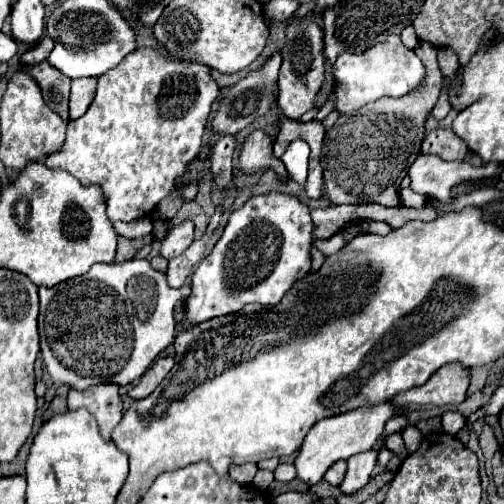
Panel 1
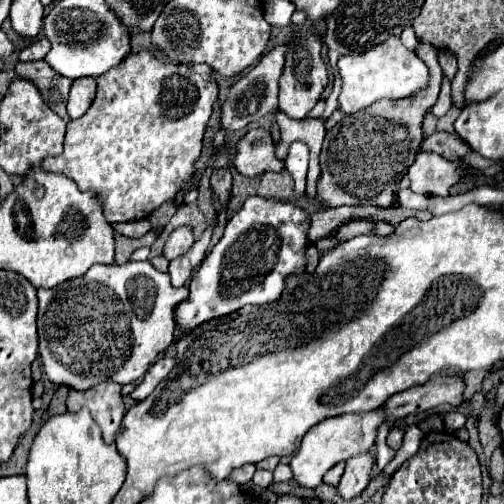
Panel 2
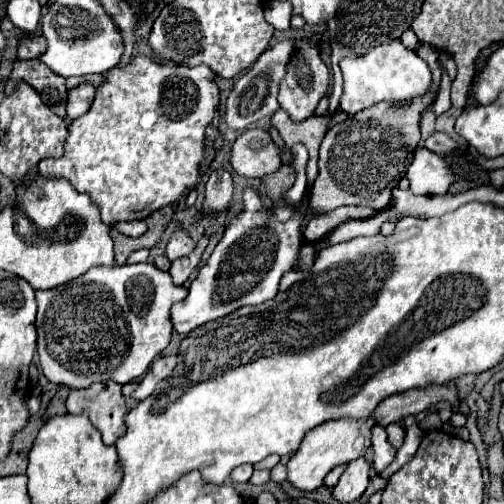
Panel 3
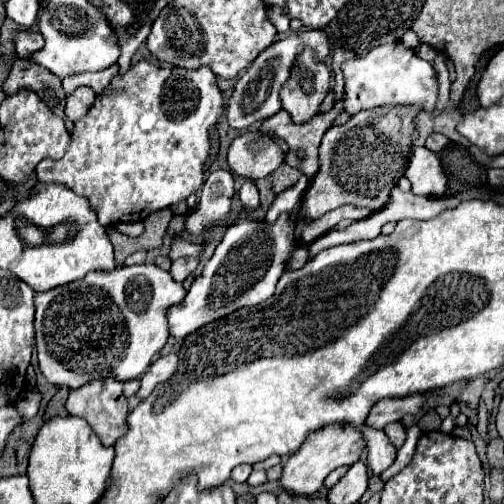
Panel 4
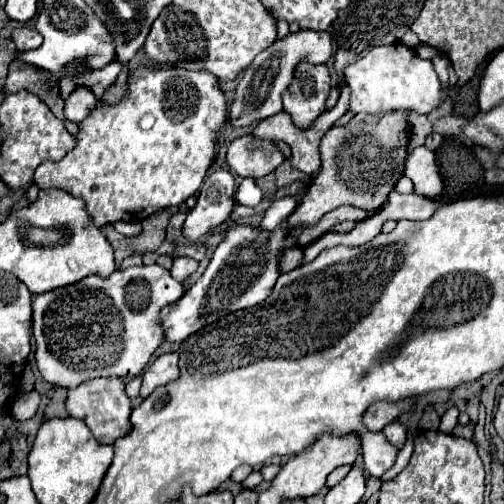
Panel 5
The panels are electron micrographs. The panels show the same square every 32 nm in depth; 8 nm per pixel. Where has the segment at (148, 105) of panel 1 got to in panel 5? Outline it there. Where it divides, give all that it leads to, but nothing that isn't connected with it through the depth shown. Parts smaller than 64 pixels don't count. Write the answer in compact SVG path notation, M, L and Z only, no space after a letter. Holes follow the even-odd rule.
M140 64L128 74L128 94L116 102L108 104L98 100L90 116L78 122L78 132L74 134L74 148L58 162L46 160L36 168L34 182L40 188L64 188L72 196L86 200L88 214L98 226L122 222L142 222L150 214L174 208L186 202L188 196L196 194L200 188L212 158L214 142L228 116L226 98L218 86L218 78L208 70L188 72L184 68L150 68Z

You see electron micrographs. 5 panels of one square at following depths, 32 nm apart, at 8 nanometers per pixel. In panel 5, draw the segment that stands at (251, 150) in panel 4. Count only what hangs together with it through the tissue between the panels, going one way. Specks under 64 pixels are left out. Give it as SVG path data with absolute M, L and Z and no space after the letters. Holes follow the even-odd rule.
M254 134L236 138L228 148L228 166L242 178L262 178L274 172L282 162L284 156L278 146Z

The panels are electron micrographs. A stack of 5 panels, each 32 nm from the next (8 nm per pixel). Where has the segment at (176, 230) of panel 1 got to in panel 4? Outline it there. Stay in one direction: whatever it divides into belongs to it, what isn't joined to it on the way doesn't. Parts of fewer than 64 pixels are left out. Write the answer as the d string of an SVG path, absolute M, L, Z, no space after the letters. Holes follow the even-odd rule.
M176 236L176 238L172 238L168 258L170 258L170 260L176 260L176 258L180 258L180 256L202 256L202 252L204 252L204 246Z

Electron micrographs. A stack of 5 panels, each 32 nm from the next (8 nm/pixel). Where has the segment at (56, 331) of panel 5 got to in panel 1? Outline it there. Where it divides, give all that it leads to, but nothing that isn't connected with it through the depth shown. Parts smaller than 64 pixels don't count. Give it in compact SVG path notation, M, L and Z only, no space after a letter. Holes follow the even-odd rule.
M130 260L130 262L122 262L122 264L94 264L90 268L90 272L86 272L84 276L76 276L72 280L66 280L54 288L48 288L48 286L40 286L40 352L42 352L42 358L44 358L44 364L46 364L46 370L50 374L50 378L58 384L68 384L72 388L90 388L94 384L118 384L118 386L126 386L126 384L132 384L136 380L142 378L142 374L152 366L152 362L156 360L156 356L170 344L174 342L174 336L176 336L176 322L174 322L174 306L180 298L186 298L188 296L188 290L186 288L178 288L178 290L172 290L168 288L168 282L166 282L166 276L156 272L148 260Z

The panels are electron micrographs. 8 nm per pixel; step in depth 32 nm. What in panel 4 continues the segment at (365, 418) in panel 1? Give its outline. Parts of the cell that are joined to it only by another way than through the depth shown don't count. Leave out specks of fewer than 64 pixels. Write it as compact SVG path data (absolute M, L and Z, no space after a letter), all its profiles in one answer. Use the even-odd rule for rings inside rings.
M328 424L320 430L314 430L308 440L302 444L300 452L292 454L284 466L284 476L282 480L278 480L280 488L288 494L302 494L302 496L310 496L320 492L320 488L324 486L324 478L338 466L344 464L354 464L356 460L360 460L360 456L364 454L366 448L366 440L362 430L352 428L350 424Z

